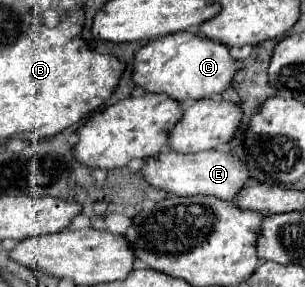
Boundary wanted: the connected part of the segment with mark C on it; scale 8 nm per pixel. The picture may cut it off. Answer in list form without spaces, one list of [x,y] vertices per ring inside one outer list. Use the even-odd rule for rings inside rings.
[[[184,31],[154,39],[140,47],[134,55],[132,83],[146,93],[166,93],[180,105],[186,105],[222,93],[230,87],[234,73],[236,61],[232,59],[228,47],[220,47],[220,43],[210,39],[202,39],[194,31]]]

